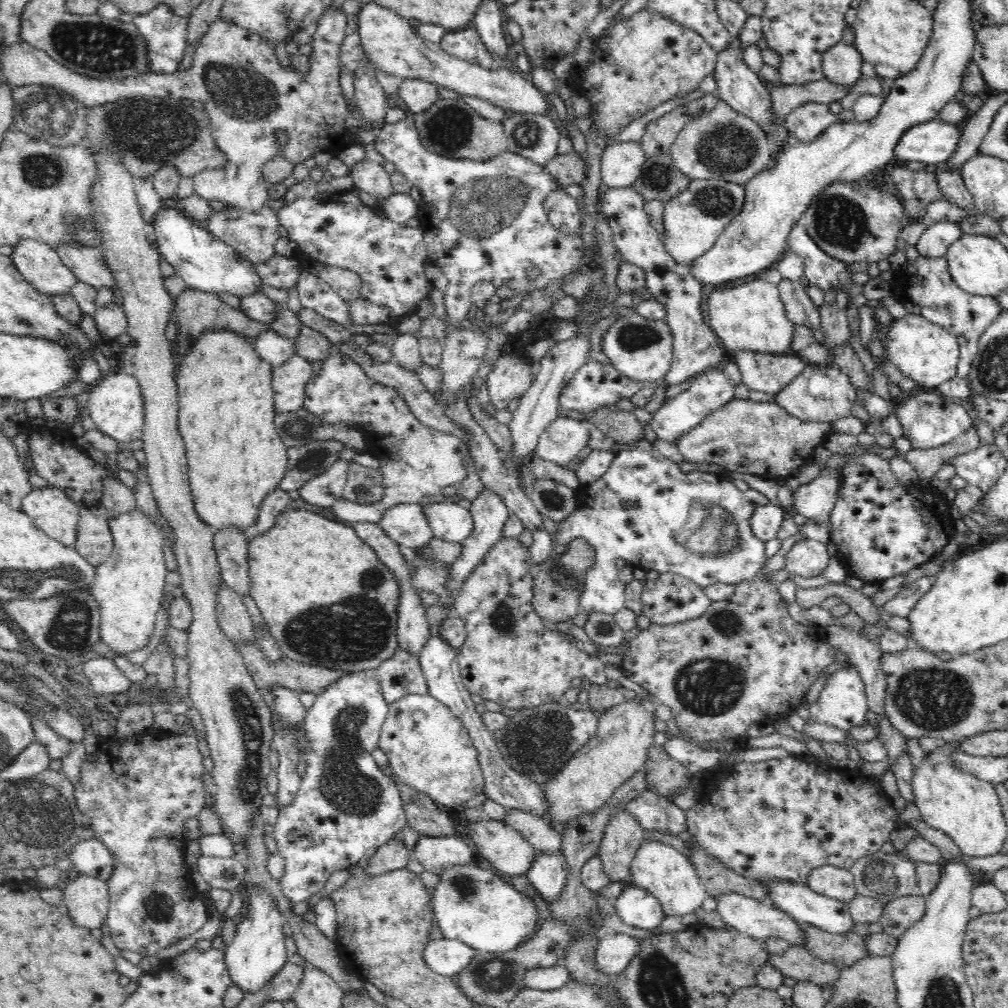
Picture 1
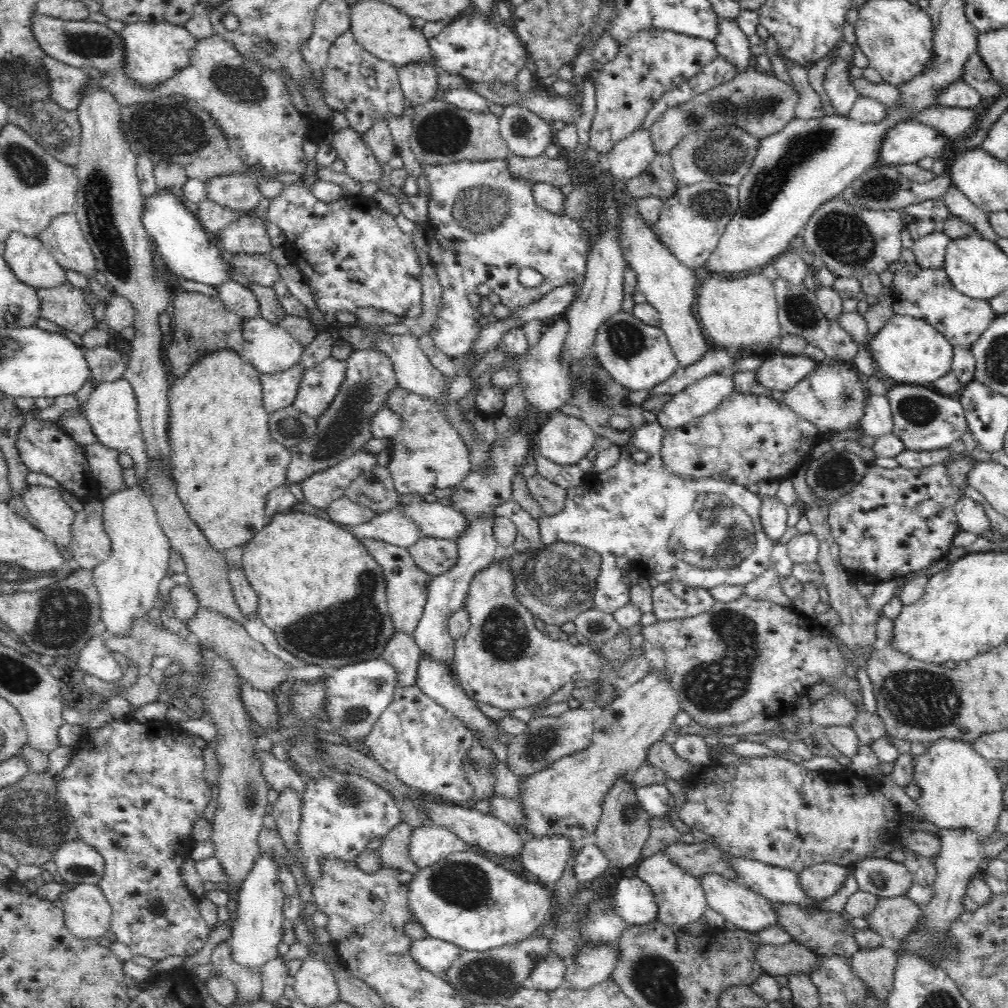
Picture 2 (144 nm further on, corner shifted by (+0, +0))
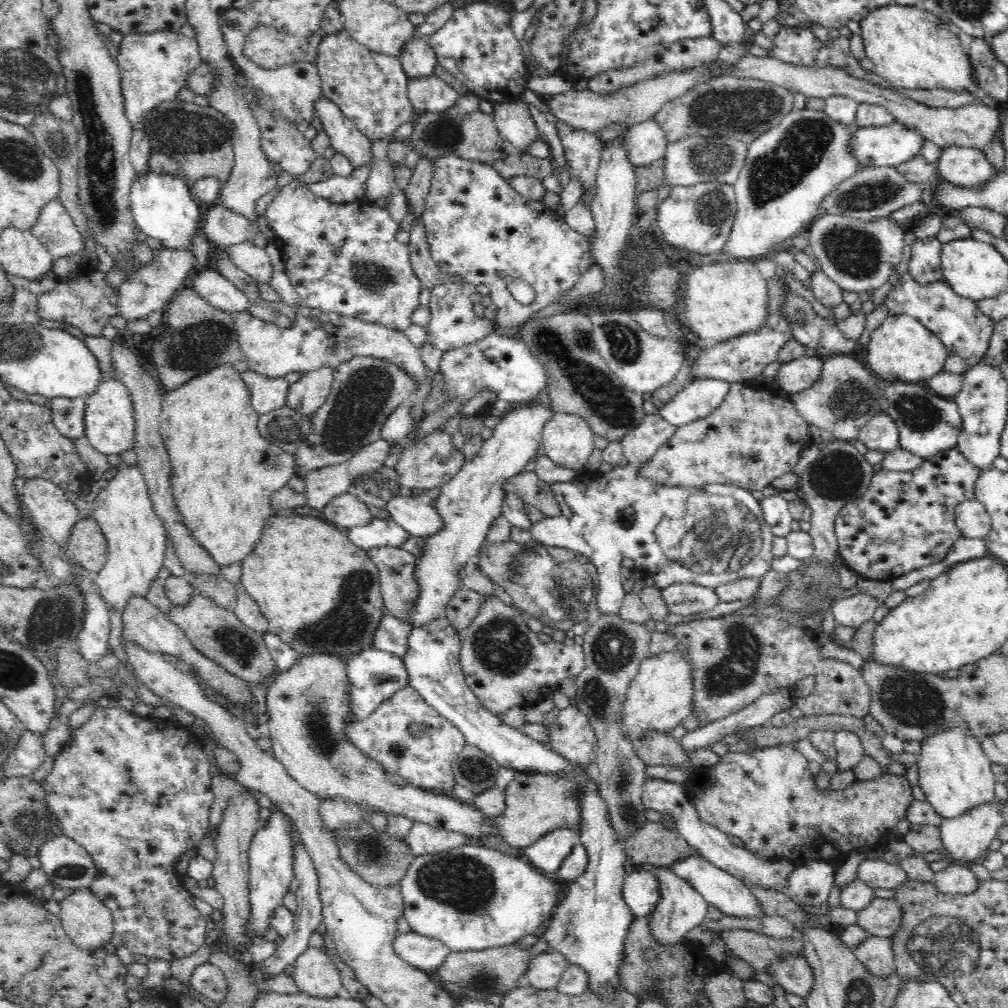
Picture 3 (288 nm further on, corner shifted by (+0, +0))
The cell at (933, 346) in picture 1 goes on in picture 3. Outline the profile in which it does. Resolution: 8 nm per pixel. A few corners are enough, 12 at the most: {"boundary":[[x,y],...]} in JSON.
{"boundary":[[888,316],[870,332],[868,368],[918,384],[948,348],[920,320]]}

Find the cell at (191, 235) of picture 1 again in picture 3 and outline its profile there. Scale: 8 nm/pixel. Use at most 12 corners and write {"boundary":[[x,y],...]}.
{"boundary":[[138,174],[136,226],[164,248],[190,250],[204,222],[182,174]]}

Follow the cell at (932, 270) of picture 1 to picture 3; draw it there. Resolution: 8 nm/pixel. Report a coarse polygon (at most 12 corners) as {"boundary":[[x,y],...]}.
{"boundary":[[898,278],[884,306],[944,342],[962,376],[988,352],[996,322],[946,282]]}

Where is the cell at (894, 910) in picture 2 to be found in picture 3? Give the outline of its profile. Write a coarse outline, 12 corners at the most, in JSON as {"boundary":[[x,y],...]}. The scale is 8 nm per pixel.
{"boundary":[[874,898],[856,926],[870,936],[898,932],[902,912],[894,900]]}

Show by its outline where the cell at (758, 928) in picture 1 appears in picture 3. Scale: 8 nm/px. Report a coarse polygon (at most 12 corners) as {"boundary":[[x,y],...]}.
{"boundary":[[698,854],[666,870],[722,914],[760,916],[740,878]]}

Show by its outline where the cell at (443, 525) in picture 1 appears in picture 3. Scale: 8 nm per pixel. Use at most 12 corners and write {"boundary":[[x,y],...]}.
{"boundary":[[398,494],[386,508],[408,536],[428,538],[442,530],[434,504]]}

